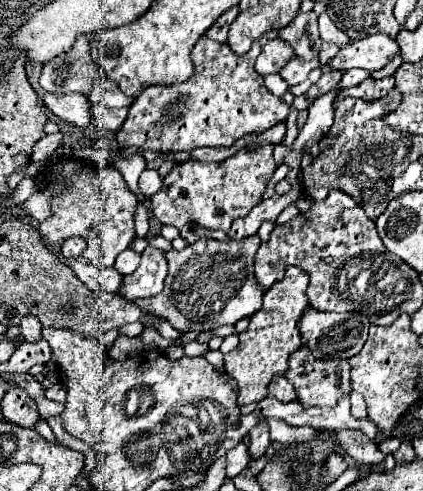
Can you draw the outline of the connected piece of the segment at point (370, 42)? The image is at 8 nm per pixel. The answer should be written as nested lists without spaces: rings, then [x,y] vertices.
[[[375,33],[365,39],[351,41],[347,47],[343,47],[331,61],[331,69],[347,71],[359,67],[373,71],[385,67],[395,55],[399,55],[397,41],[385,33]]]

